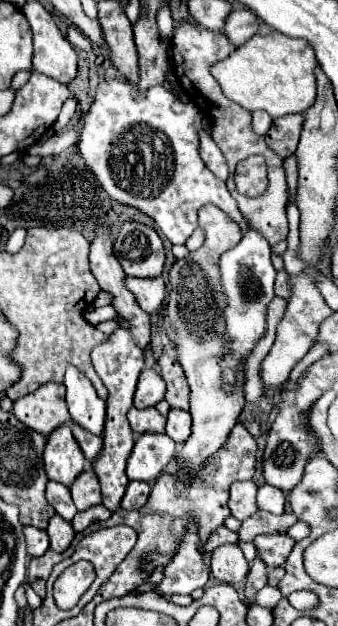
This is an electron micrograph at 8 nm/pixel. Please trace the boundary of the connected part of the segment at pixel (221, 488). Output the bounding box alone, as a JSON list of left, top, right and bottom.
[27,423,257,605]

